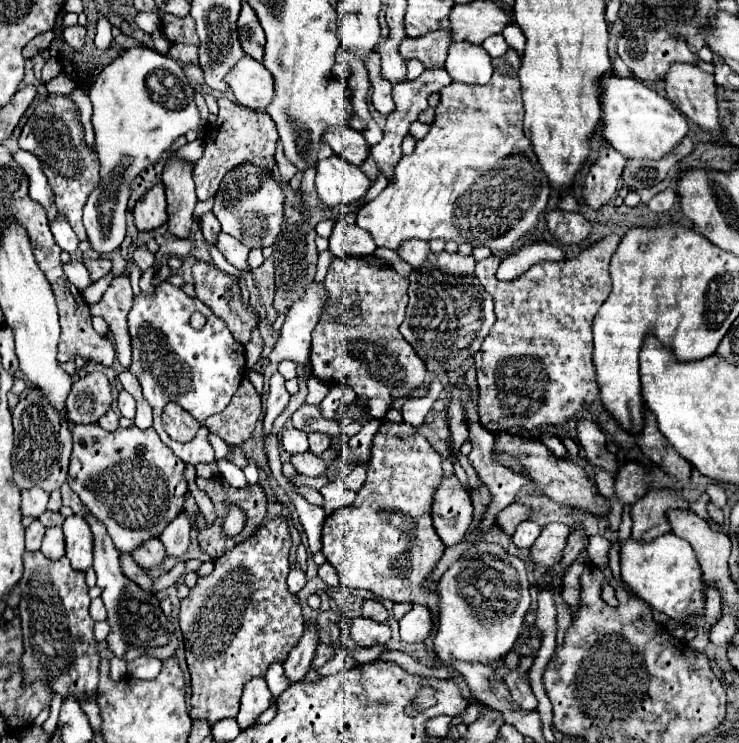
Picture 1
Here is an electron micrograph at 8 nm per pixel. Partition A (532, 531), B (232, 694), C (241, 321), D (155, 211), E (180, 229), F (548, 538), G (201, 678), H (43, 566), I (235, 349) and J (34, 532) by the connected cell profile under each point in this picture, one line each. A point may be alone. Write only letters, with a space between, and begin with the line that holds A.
A
B G
C
D
E
F
H
I
J

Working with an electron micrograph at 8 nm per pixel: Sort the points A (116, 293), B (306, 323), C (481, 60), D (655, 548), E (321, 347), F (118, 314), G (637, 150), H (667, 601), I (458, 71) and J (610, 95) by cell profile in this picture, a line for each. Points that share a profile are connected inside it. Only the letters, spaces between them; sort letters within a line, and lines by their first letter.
A F
B
C I
D H
E
G J

